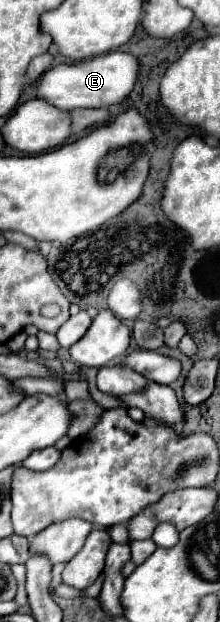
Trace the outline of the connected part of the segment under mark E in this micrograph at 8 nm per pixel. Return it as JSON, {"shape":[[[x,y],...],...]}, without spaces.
{"shape":[[[113,51],[81,63],[57,65],[49,69],[45,77],[41,77],[35,83],[35,87],[39,89],[39,95],[45,97],[49,103],[55,103],[55,107],[61,107],[67,111],[79,109],[79,107],[99,109],[99,107],[119,105],[125,97],[129,97],[129,93],[135,87],[137,75],[139,75],[139,59],[133,57],[131,53]]]}

